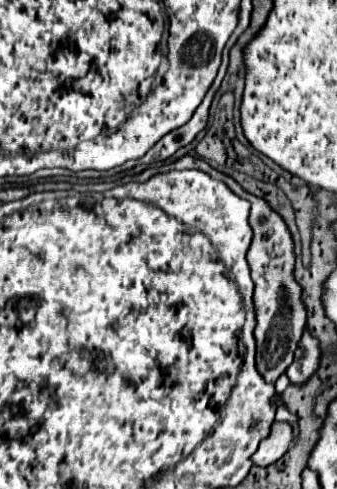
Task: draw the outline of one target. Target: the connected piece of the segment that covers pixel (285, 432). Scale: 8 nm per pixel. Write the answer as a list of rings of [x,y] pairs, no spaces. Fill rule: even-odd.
[[[273,422],[269,436],[259,444],[259,450],[253,456],[253,464],[269,466],[277,462],[293,442],[293,426],[289,422]]]

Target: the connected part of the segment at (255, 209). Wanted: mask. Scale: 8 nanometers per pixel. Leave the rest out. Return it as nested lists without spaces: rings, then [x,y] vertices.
[[[183,156],[177,162],[162,165],[158,169],[150,167],[137,175],[127,175],[126,183],[145,182],[157,173],[187,169],[203,170],[209,176],[215,176],[217,180],[225,182],[237,196],[251,202],[249,224],[253,228],[253,242],[247,252],[247,262],[251,268],[251,278],[255,282],[253,300],[255,300],[255,310],[257,310],[257,328],[255,328],[257,370],[267,382],[275,382],[285,372],[285,368],[293,362],[297,344],[301,340],[301,332],[305,330],[305,304],[301,300],[301,286],[295,280],[295,246],[293,246],[291,232],[289,232],[285,220],[281,220],[281,216],[277,216],[277,212],[273,212],[265,200],[245,192],[231,176],[225,176],[225,174],[213,170],[209,164],[195,160],[193,156]]]

